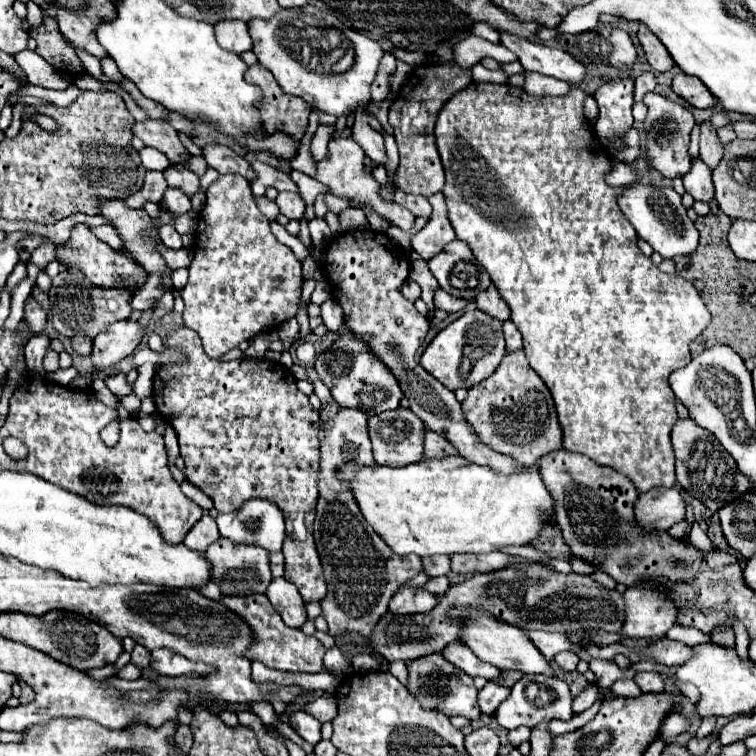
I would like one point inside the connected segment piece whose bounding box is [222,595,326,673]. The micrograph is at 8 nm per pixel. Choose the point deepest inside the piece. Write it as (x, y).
(275, 645)

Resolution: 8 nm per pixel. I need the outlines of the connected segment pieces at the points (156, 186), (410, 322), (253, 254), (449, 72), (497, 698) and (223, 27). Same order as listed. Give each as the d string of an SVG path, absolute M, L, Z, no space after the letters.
M148 171L142 189L128 197L126 204L131 209L138 209L143 208L147 201L159 203L166 189L168 189L168 185L166 185L164 175L156 173L156 171Z
M346 231L326 251L324 273L332 283L334 297L340 301L344 309L348 329L356 337L370 341L374 355L378 355L386 363L386 367L396 375L396 379L400 379L404 397L410 401L410 411L414 411L426 423L428 429L446 437L470 463L488 465L490 469L502 475L520 473L524 467L528 467L510 455L486 447L474 433L472 425L466 421L454 393L442 387L442 383L438 383L428 371L424 371L416 363L416 351L422 345L430 323L424 315L416 311L414 303L404 299L400 293L400 285L408 279L410 273L408 253L394 247L384 233Z
M220 175L208 187L194 235L190 279L180 295L186 303L184 325L200 335L210 359L220 359L260 331L296 317L304 283L302 263L272 235L270 221L256 207L246 179Z
M444 63L434 67L424 67L416 77L408 77L406 87L402 87L390 107L388 123L394 127L394 137L400 149L400 167L396 171L396 187L404 193L414 195L434 195L444 187L444 169L440 153L436 147L434 125L438 111L444 107L444 101L456 91L472 83L472 73L460 69L456 63Z
M488 681L480 691L478 691L478 705L480 705L480 711L484 715L492 715L498 705L506 699L506 695L510 693L508 687L502 687L494 681Z
M218 21L214 23L214 33L222 49L232 53L242 53L252 49L252 39L248 35L248 25L244 21Z

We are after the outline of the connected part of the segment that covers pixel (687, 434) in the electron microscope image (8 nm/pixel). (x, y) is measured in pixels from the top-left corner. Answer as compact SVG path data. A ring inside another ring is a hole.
M692 419L676 421L672 429L672 447L676 455L678 483L682 485L684 491L698 497L710 511L718 511L754 489L752 481L738 471L736 461L724 451L718 439L714 439L714 435L710 435L708 431L702 431L702 427L694 425Z

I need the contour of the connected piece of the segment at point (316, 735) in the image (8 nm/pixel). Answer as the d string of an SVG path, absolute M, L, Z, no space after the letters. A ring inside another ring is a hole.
M294 711L290 715L290 725L296 729L296 733L302 739L306 739L312 745L316 745L322 739L322 735L320 735L320 721L314 719L312 715L308 715L306 711Z

